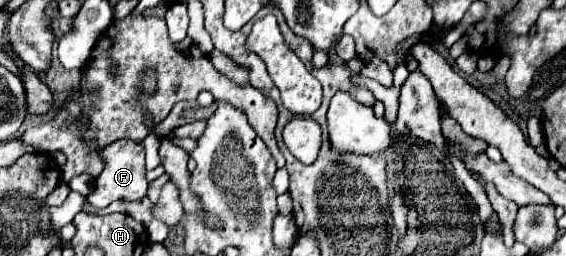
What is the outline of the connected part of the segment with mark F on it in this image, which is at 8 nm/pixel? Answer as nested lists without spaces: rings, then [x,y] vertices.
[[[119,139],[105,149],[99,149],[99,155],[103,159],[103,171],[93,183],[93,193],[89,193],[87,201],[101,209],[117,199],[137,201],[147,195],[148,181],[146,179],[145,151],[141,144],[129,139]]]

